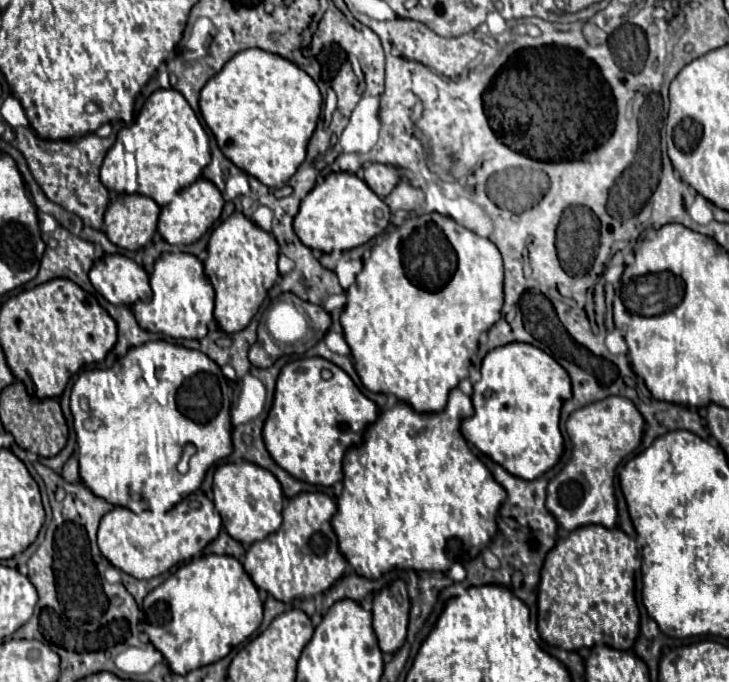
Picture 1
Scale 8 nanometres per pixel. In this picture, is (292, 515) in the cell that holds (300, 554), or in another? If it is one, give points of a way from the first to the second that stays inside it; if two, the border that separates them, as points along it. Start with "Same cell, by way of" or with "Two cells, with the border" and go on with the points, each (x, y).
Same cell, by way of (300, 549), (298, 540)

